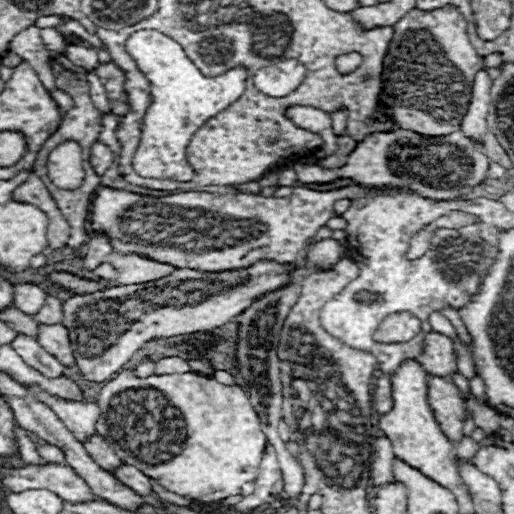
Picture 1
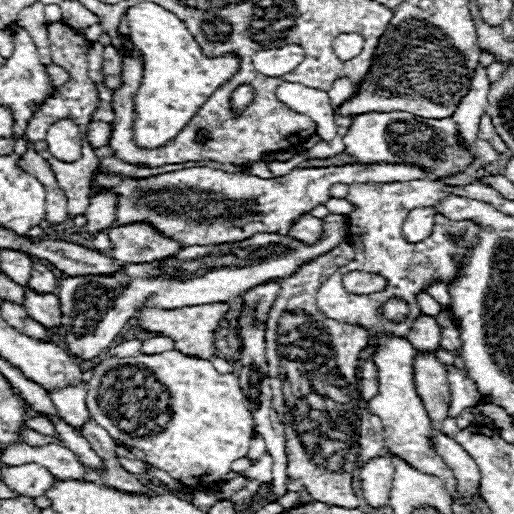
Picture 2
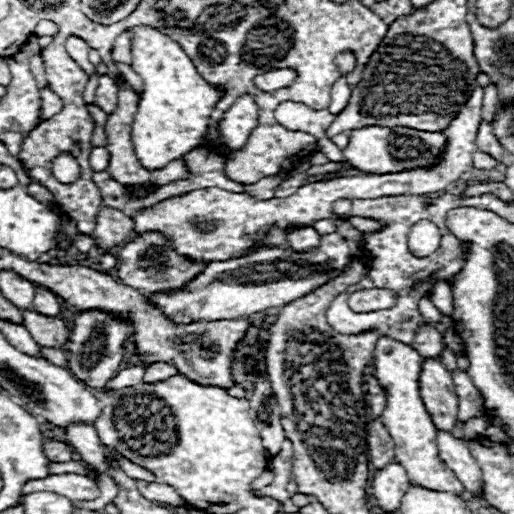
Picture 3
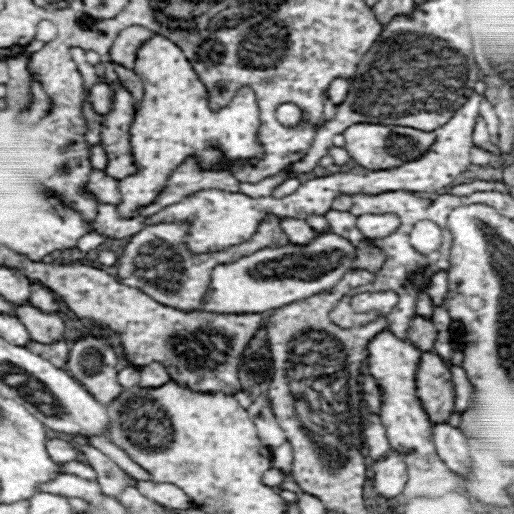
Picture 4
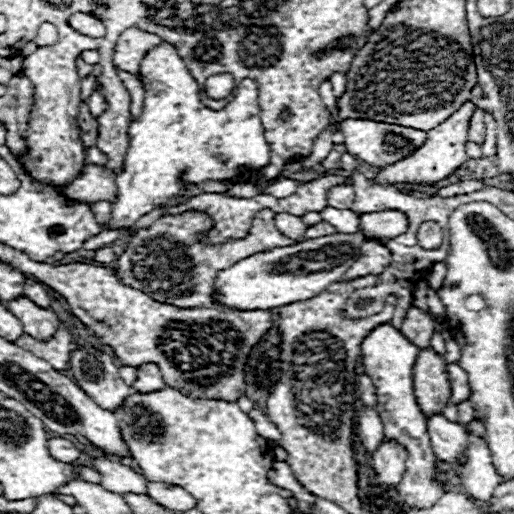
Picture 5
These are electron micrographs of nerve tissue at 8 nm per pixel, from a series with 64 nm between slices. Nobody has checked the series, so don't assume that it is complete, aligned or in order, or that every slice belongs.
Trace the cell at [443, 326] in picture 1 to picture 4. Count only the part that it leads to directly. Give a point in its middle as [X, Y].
[425, 308]

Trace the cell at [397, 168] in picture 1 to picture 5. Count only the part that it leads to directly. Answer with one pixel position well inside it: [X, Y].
[376, 144]

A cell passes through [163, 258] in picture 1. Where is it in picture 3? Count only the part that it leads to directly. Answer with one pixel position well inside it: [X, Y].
[209, 225]

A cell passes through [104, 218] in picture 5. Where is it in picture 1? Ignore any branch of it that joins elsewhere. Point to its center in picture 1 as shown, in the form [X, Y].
[100, 249]

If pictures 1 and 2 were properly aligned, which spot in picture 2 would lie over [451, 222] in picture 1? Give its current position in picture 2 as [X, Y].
[447, 208]

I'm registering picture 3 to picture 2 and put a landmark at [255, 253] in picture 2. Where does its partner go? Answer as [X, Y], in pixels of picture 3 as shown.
[261, 273]

